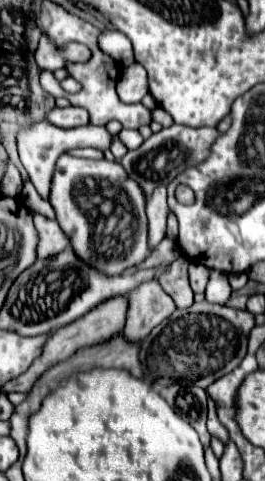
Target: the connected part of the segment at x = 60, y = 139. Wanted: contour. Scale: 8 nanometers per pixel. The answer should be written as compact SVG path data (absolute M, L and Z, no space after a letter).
M41 121L41 123L35 123L31 127L25 127L19 131L17 135L17 147L19 147L19 157L21 157L21 163L23 167L27 169L29 177L31 177L31 183L35 185L37 193L43 197L43 199L49 199L49 191L51 191L51 179L53 179L53 171L55 171L55 161L59 159L59 155L63 155L65 151L69 149L75 149L75 147L95 147L95 149L109 149L113 139L119 139L127 149L137 149L141 143L143 143L143 137L139 131L131 131L131 129L121 129L117 135L111 135L107 131L107 127L97 127L97 125L85 125L85 127L73 127L73 129L61 129L61 127L55 127L53 123L49 121Z

